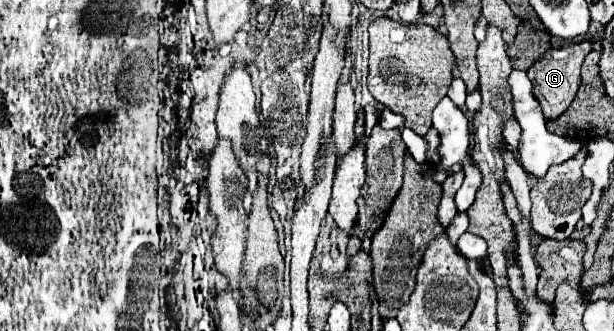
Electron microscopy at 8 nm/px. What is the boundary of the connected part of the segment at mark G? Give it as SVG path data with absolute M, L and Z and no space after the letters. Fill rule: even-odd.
M588 41L576 43L576 45L568 45L568 47L560 47L560 49L548 49L540 61L536 61L530 69L528 69L528 77L534 85L532 93L536 97L536 101L540 101L542 113L548 121L558 119L574 101L576 91L580 87L580 67L584 57L592 51L592 45Z

